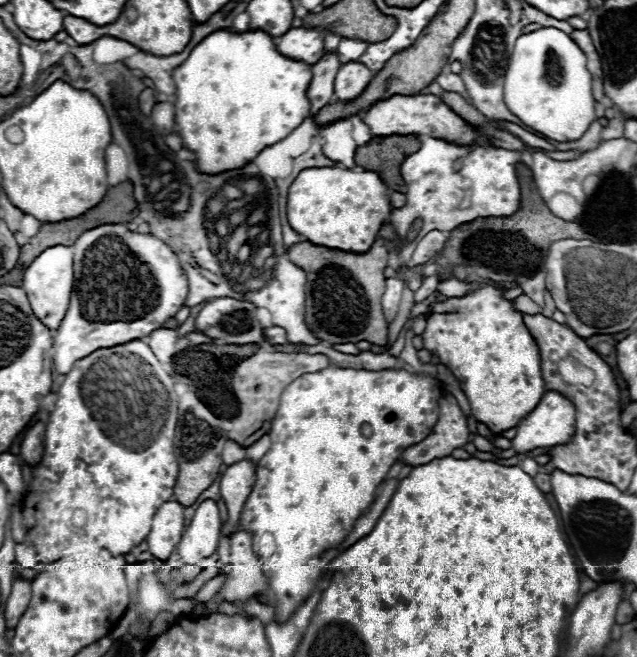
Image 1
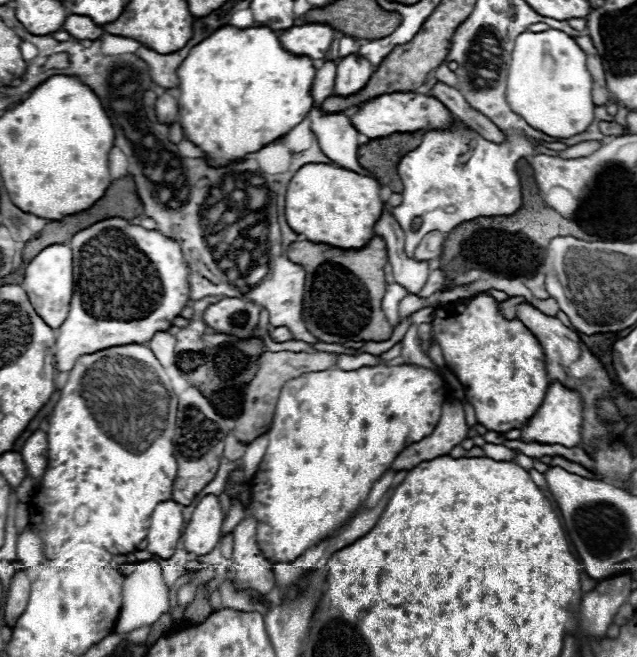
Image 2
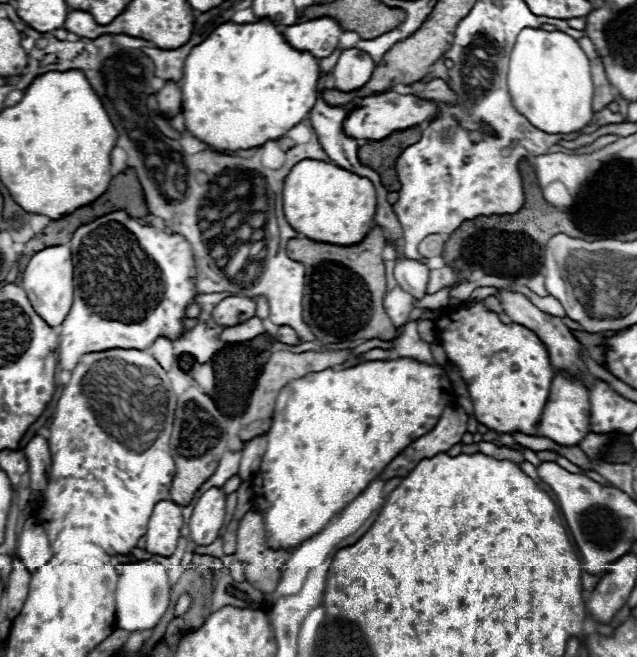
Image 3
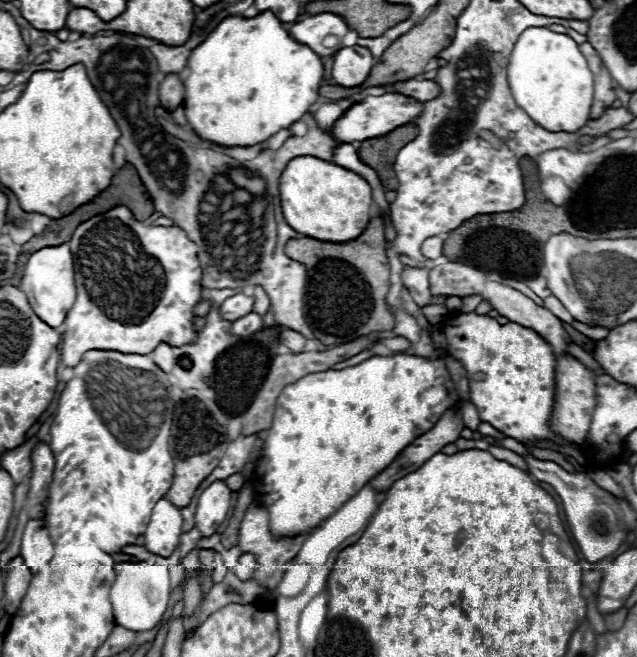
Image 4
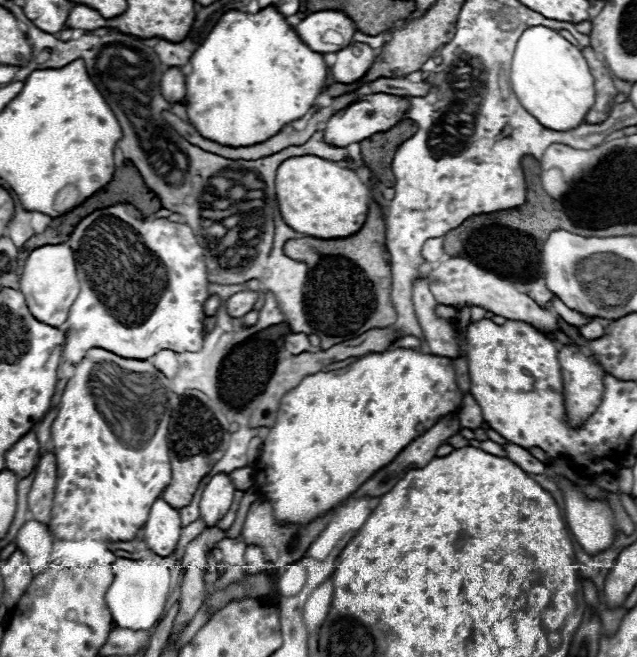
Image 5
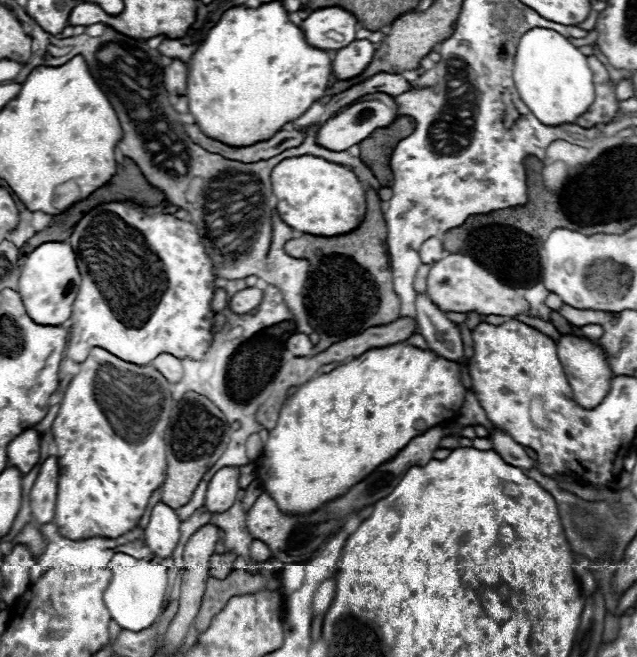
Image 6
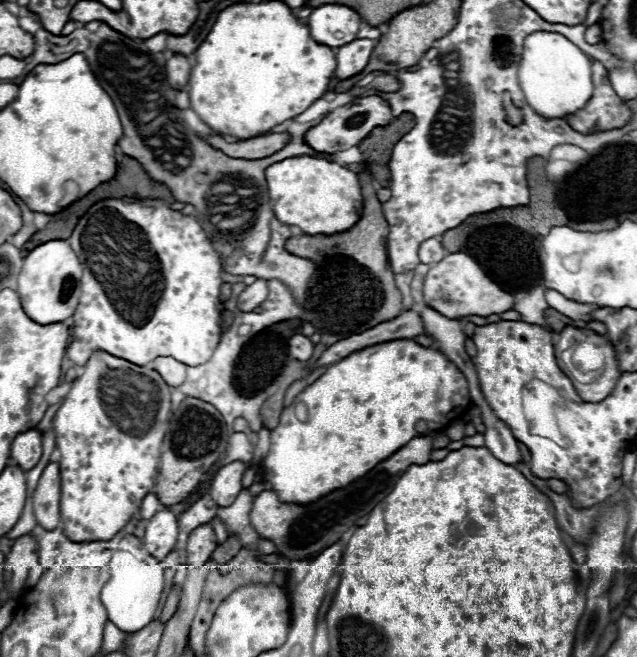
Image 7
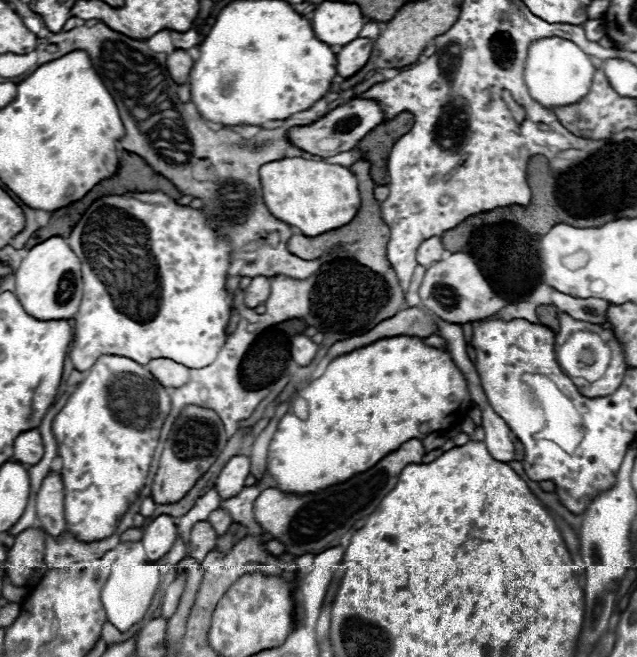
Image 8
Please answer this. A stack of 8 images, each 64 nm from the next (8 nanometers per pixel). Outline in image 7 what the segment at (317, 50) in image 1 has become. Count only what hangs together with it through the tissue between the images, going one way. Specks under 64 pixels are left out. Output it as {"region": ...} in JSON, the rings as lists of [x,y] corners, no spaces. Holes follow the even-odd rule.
{"region":[[[324,4],[312,10],[306,24],[310,28],[310,36],[318,44],[340,48],[356,40],[356,32],[360,30],[362,18],[348,6]]]}

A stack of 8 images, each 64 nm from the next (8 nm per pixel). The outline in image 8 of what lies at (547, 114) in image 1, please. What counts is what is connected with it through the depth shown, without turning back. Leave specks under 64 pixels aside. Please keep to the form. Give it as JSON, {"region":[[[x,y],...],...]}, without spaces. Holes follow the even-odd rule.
{"region":[[[558,36],[540,38],[540,40],[534,40],[528,48],[526,66],[524,66],[524,82],[526,82],[530,96],[540,106],[554,110],[558,106],[580,102],[590,92],[594,70],[596,66],[592,58],[584,54],[574,42],[558,38]]]}

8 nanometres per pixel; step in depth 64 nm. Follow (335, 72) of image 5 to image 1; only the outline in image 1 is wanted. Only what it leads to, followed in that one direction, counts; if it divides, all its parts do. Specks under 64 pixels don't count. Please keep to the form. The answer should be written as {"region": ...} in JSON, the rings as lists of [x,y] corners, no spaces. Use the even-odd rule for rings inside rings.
{"region":[[[360,62],[342,64],[336,74],[336,80],[334,80],[334,96],[340,102],[354,100],[362,94],[362,90],[366,90],[366,86],[370,84],[372,78],[374,78],[374,72],[370,72]]]}

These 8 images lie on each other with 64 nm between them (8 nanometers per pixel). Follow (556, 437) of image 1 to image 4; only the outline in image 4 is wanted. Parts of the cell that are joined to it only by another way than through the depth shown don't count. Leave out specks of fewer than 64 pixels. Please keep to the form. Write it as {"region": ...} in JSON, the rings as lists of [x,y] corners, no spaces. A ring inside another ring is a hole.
{"region":[[[560,358],[556,364],[556,396],[554,396],[554,410],[550,418],[550,428],[554,434],[562,436],[568,442],[580,444],[590,428],[590,418],[594,412],[594,380],[596,374],[590,372],[586,366],[582,366],[576,358]]]}

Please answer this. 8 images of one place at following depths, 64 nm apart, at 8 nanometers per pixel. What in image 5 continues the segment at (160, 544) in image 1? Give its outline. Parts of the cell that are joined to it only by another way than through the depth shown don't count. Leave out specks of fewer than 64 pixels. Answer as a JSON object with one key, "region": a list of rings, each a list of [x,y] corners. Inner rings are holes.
{"region":[[[156,500],[150,508],[148,522],[144,526],[146,546],[160,558],[166,558],[174,552],[180,538],[182,522],[176,508],[164,500]]]}

